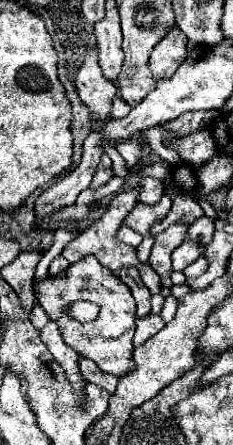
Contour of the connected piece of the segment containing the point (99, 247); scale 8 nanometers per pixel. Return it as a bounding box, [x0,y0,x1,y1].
[64,187,160,293]

